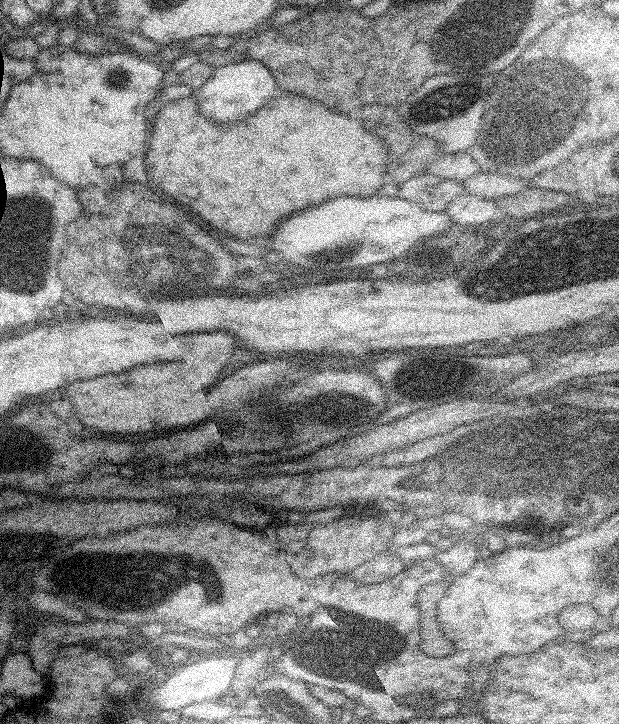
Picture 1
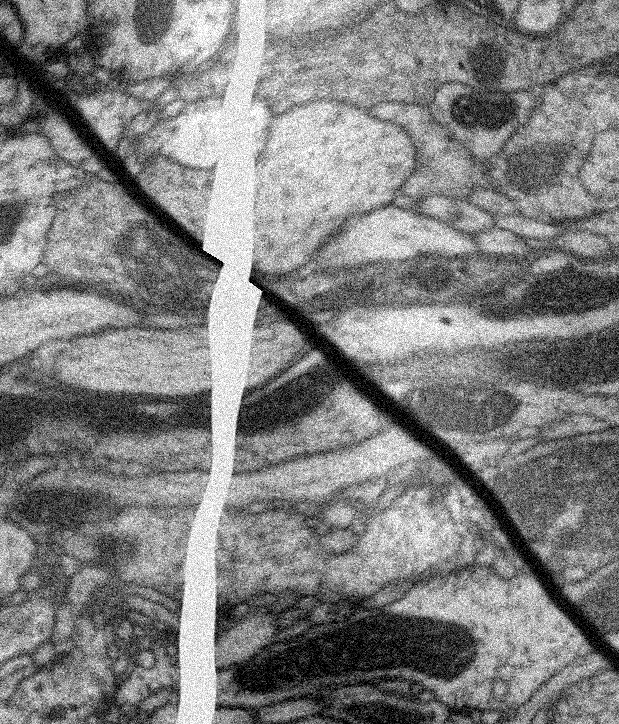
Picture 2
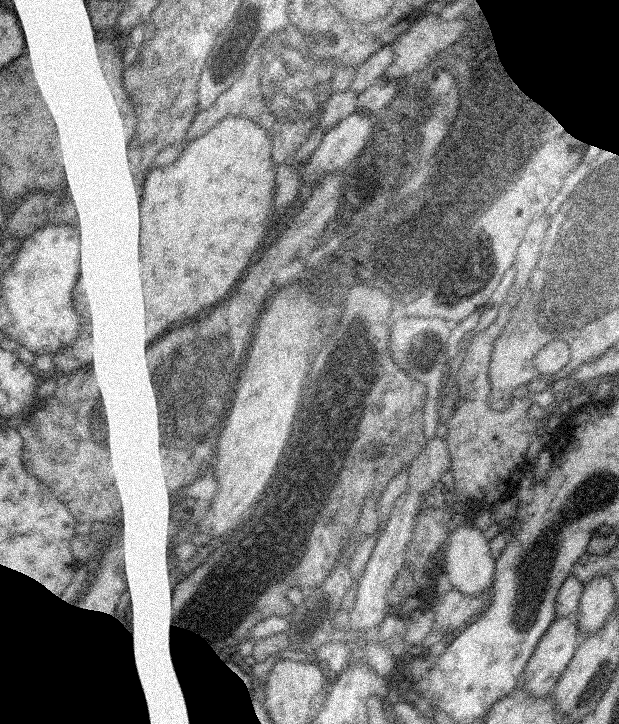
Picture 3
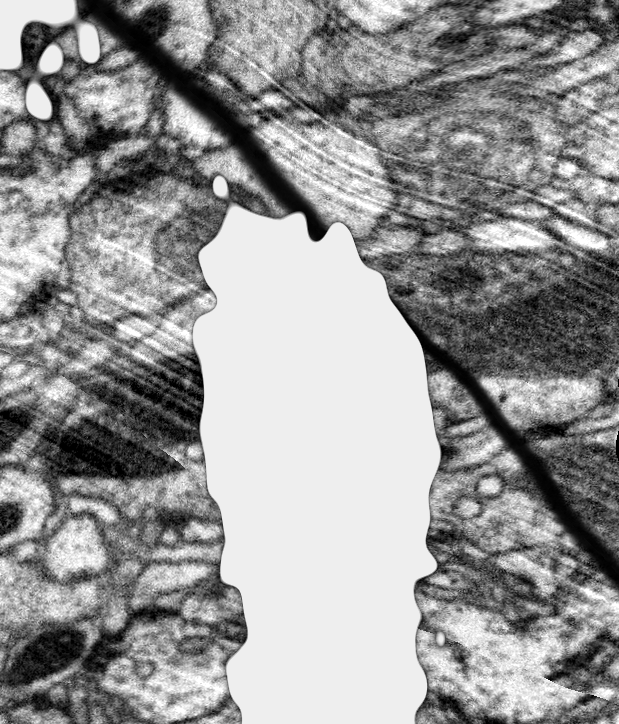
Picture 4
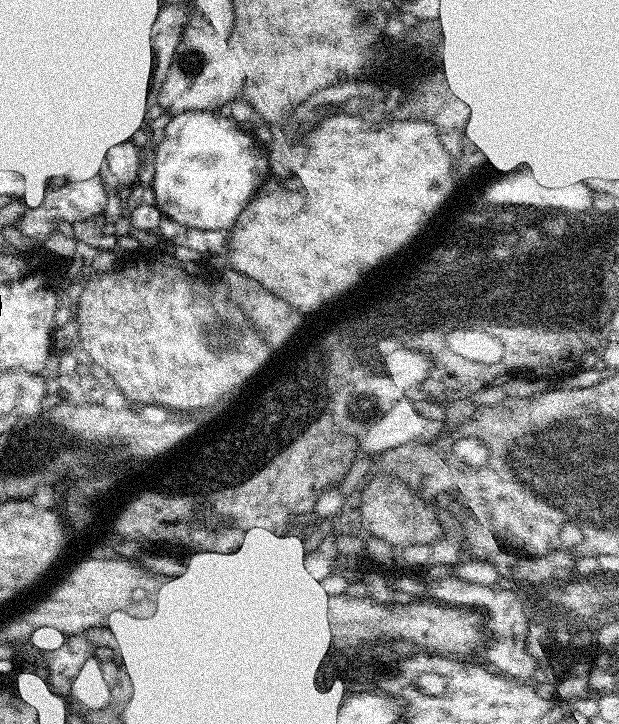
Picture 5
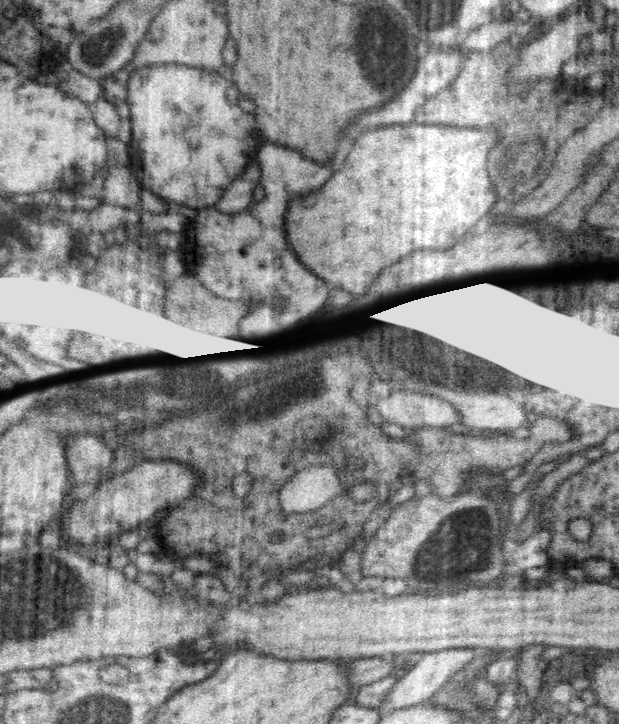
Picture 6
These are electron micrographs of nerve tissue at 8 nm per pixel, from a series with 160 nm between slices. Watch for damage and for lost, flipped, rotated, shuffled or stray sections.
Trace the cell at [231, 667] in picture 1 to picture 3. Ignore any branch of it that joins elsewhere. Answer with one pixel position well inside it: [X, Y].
[470, 563]

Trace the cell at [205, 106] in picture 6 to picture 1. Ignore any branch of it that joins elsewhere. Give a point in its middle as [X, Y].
[233, 93]

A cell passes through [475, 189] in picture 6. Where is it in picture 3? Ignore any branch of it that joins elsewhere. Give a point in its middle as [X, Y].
[199, 222]

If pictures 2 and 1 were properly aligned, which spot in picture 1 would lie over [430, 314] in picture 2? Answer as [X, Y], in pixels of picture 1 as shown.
[442, 296]

